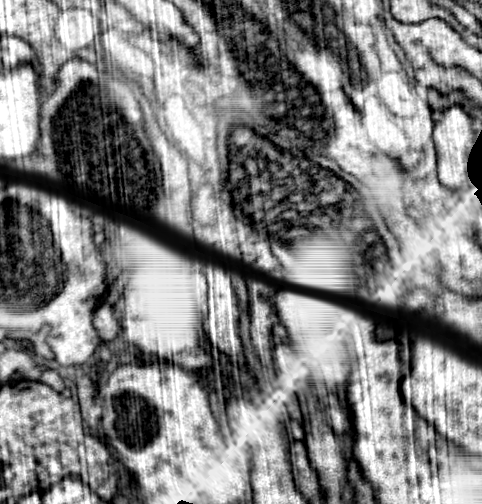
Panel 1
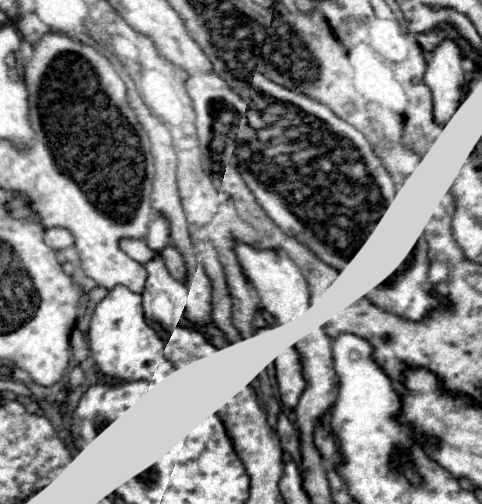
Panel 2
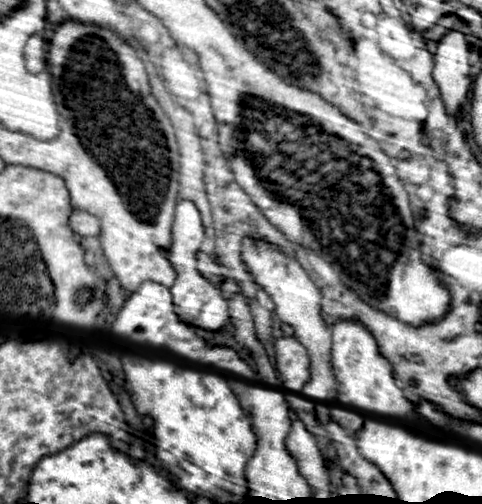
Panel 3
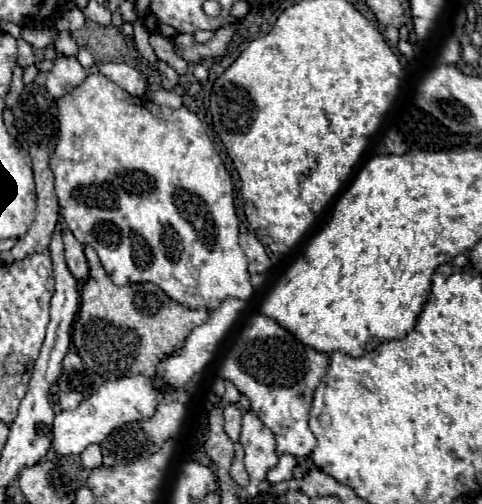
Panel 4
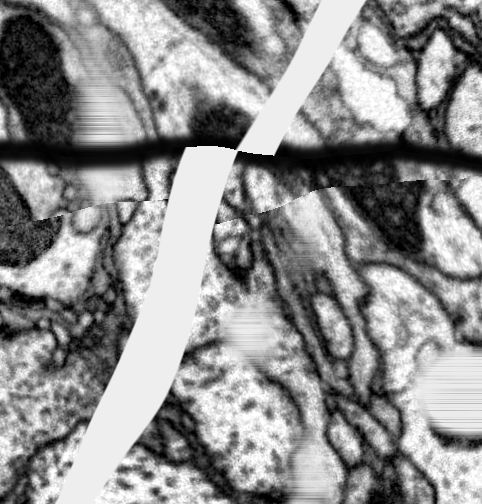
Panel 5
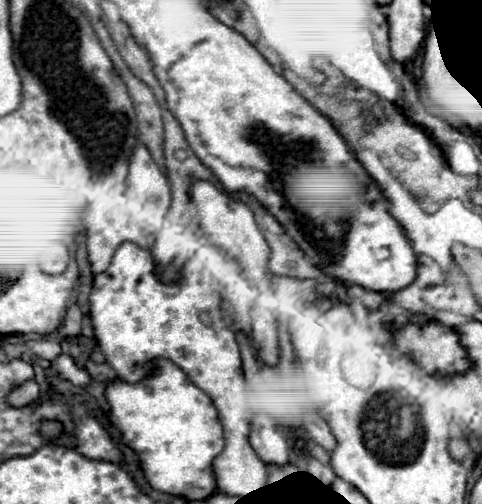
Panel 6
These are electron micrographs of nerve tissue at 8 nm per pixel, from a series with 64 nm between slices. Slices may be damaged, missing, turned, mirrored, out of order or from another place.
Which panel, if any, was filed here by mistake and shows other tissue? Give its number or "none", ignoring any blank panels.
4

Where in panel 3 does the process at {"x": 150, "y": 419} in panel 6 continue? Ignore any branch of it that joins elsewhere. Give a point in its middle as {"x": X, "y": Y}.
{"x": 201, "y": 432}

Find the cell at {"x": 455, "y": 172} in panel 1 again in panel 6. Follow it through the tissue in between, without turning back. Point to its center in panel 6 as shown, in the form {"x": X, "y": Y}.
{"x": 406, "y": 10}

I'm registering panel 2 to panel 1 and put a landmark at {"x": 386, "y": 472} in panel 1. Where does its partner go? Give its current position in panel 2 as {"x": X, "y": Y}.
{"x": 370, "y": 491}

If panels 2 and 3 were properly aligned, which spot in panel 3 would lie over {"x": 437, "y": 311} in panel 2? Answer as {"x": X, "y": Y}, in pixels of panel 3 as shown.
{"x": 423, "y": 303}

